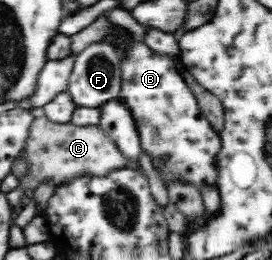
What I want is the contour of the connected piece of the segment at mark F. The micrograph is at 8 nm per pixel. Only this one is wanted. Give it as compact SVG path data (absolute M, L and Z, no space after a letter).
M108 42L92 43L77 54L67 89L77 107L99 108L106 101L118 98L123 80L122 62L114 45Z

